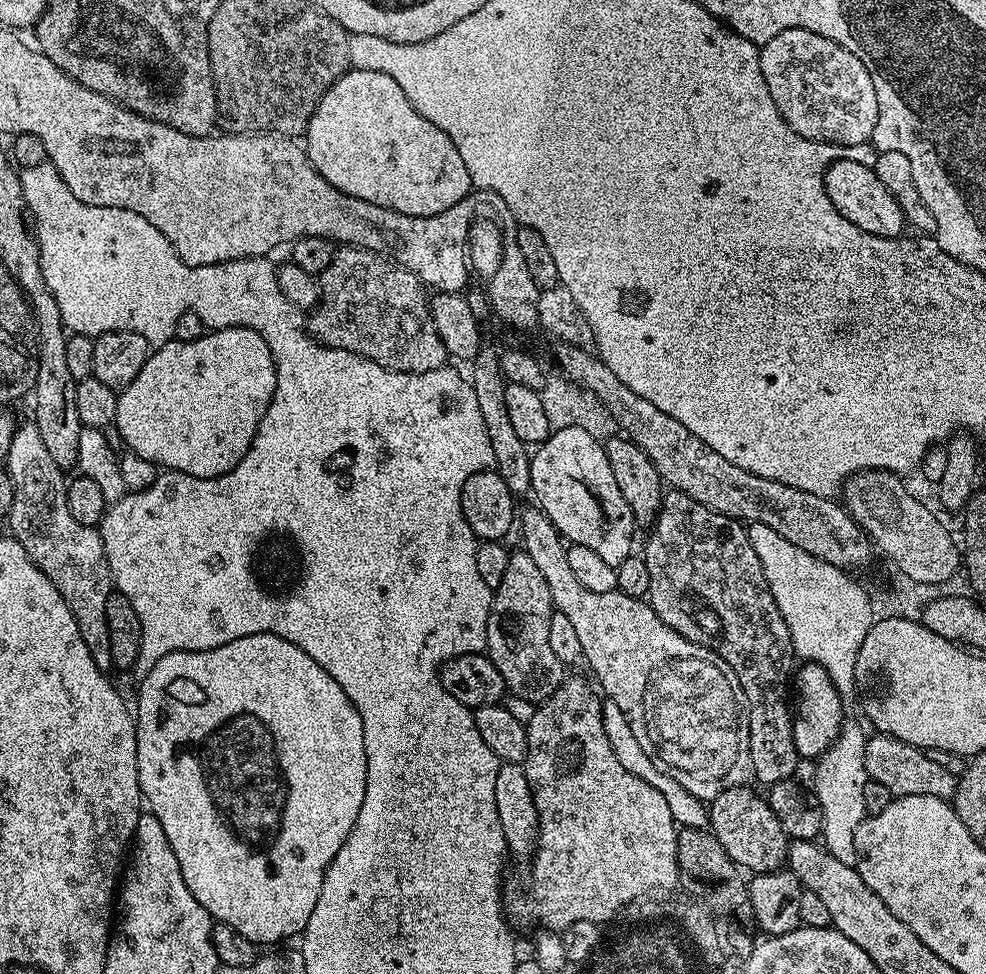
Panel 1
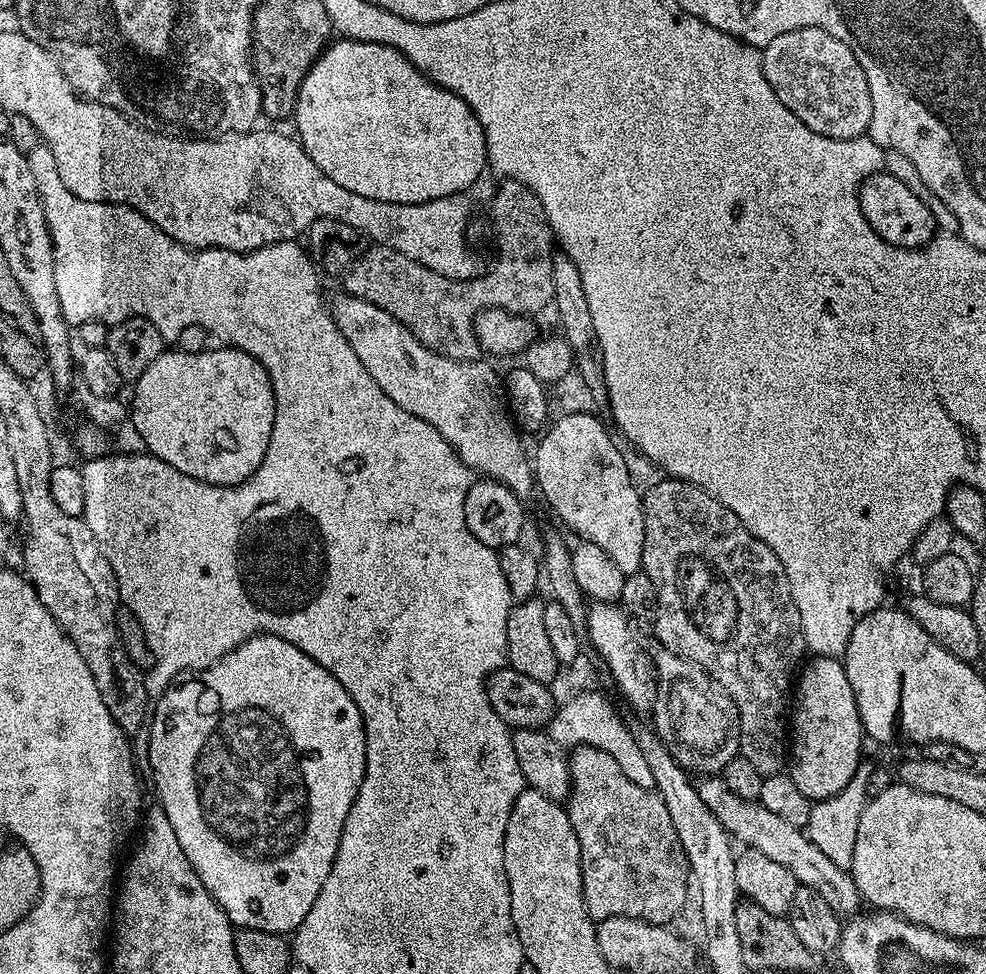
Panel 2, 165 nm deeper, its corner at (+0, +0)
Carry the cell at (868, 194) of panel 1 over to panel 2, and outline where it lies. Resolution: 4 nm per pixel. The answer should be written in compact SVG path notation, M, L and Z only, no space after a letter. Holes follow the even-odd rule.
M886 171L868 176L860 185L860 209L868 224L888 244L896 248L920 248L937 235L936 220L911 184L900 182Z

